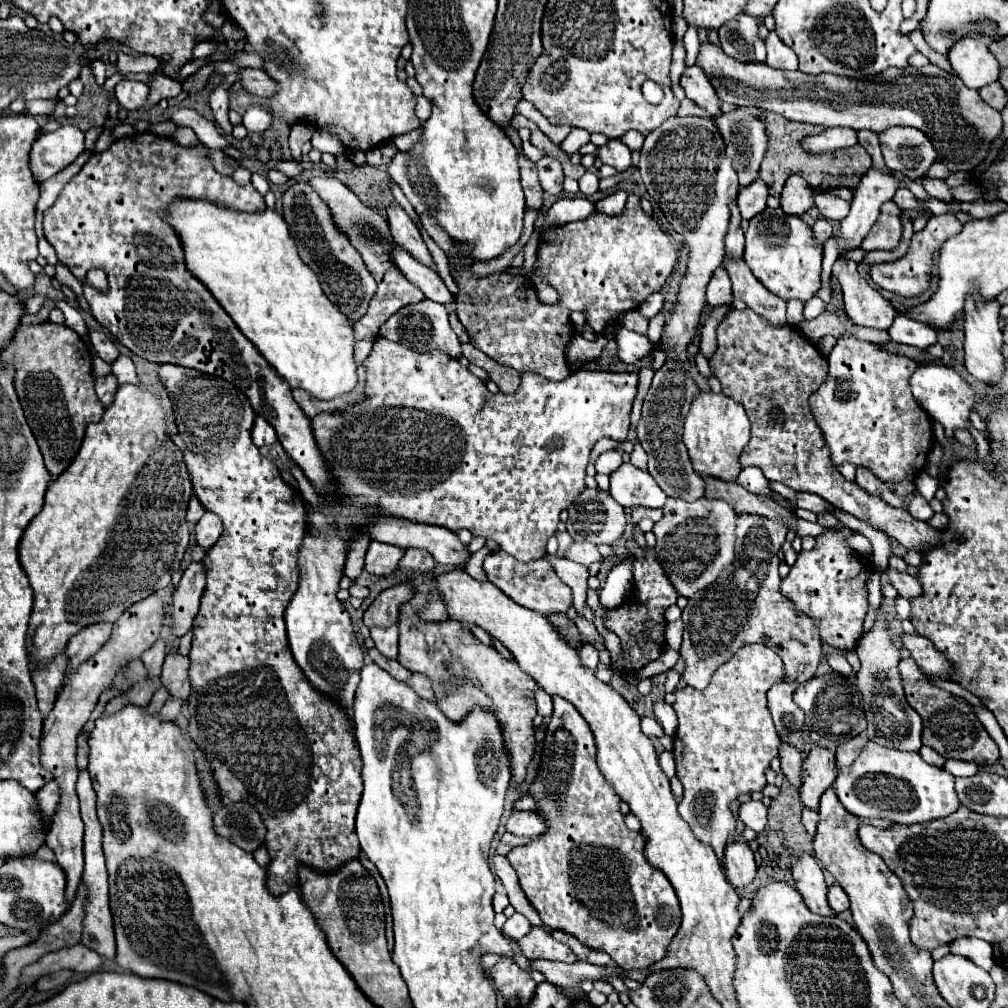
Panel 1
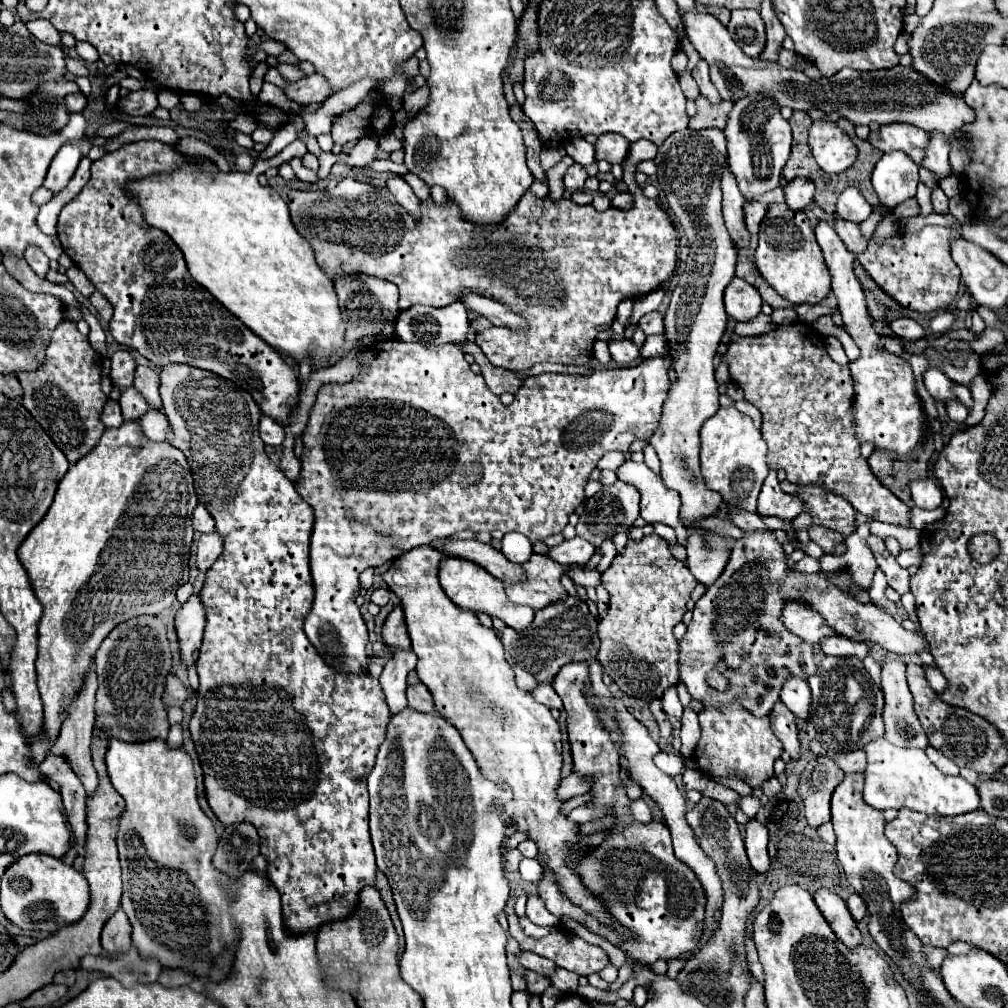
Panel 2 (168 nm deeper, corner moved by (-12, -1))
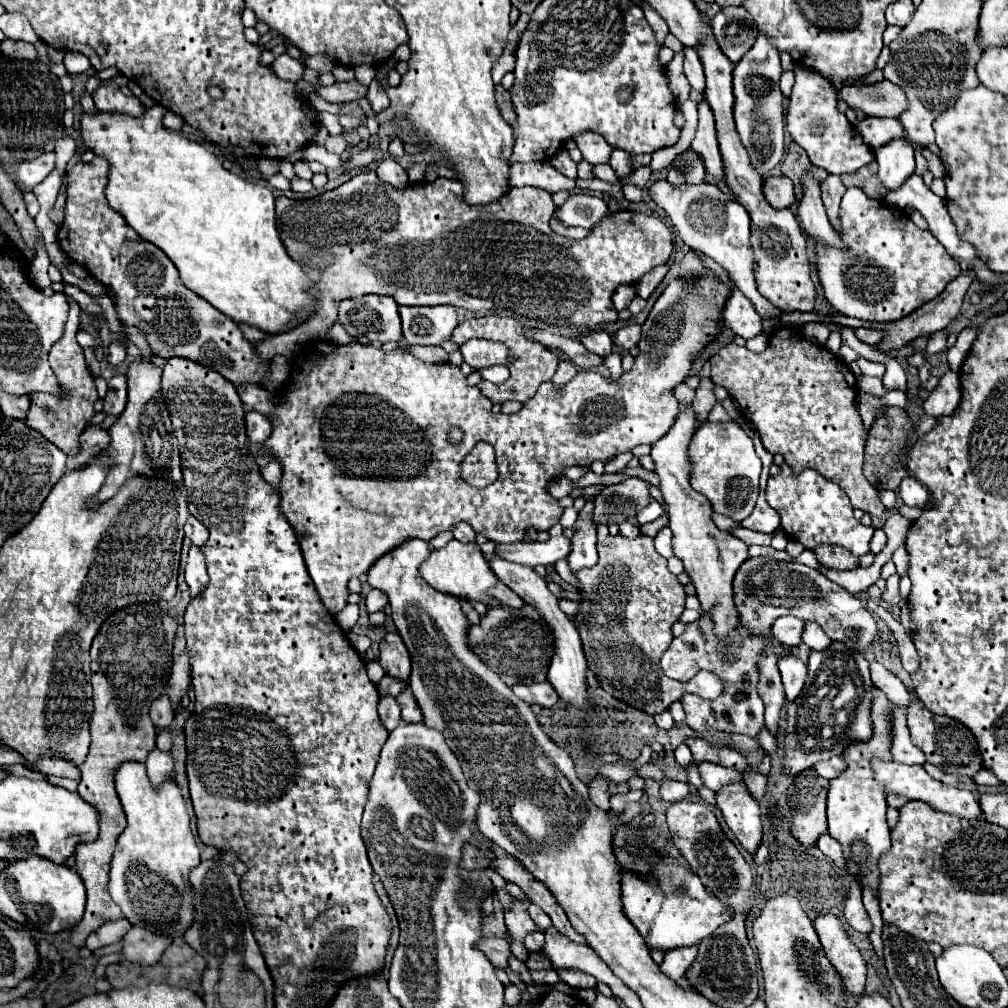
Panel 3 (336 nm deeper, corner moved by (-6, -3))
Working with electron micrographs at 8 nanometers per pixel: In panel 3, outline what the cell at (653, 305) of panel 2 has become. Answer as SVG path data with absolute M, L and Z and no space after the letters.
M616 352L605 357L604 365L610 370L610 375L612 375L611 382L615 383L623 373L621 354Z

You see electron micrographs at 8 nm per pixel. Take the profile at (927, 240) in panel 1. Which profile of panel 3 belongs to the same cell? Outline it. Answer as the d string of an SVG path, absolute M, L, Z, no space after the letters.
M850 187L840 203L842 231L838 237L846 243L846 251L822 247L810 239L816 251L816 269L820 285L828 303L846 317L856 317L872 323L898 321L924 303L936 299L946 285L960 275L960 267L930 231L918 229L910 217L896 209L886 207L886 201L866 197L858 187Z

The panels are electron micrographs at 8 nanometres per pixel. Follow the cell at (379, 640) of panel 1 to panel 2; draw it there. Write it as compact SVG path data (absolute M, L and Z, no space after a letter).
M392 649L392 657L386 663L380 685L386 695L386 703L392 713L406 707L406 675L416 667L416 655L406 649Z

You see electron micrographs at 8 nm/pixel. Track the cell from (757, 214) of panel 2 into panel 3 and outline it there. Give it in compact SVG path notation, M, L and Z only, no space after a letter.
M658 179L650 187L652 201L668 213L668 217L672 219L672 225L678 231L678 235L682 237L682 241L692 251L700 251L700 253L712 257L718 265L722 265L730 273L730 279L734 281L734 285L750 299L750 303L754 303L754 307L762 319L780 317L782 311L778 311L778 307L774 307L756 289L756 281L754 281L754 273L752 273L754 257L752 257L752 247L750 247L750 215L740 203L720 197L718 193L722 193L722 191L718 191L716 185L706 185L706 183L672 185L666 179Z

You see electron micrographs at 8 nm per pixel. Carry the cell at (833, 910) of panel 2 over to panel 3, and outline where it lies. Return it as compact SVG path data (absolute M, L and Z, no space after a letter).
M820 915L814 921L814 929L822 943L822 949L840 979L844 979L846 987L846 1003L838 1003L838 1007L854 1007L858 1003L858 995L864 995L866 983L866 963L856 949L856 945L846 937L842 923L834 915Z

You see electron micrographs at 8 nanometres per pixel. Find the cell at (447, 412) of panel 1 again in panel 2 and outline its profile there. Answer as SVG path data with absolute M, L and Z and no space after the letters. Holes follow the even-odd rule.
M384 339L384 341L372 343L366 351L362 351L360 361L362 361L364 371L354 381L350 381L346 385L332 383L332 385L320 387L320 391L316 395L316 403L310 411L308 425L302 435L302 441L304 441L304 453L300 457L302 479L296 483L296 491L314 509L314 517L316 517L312 539L310 539L310 573L314 579L314 601L312 601L312 609L310 609L308 617L304 619L304 631L306 631L306 637L310 639L310 643L314 645L314 649L334 671L354 673L354 675L366 673L368 663L370 663L370 659L366 655L368 629L366 629L366 623L360 615L356 601L354 601L360 593L358 575L366 567L378 567L390 559L400 557L402 553L406 553L412 547L430 545L434 541L446 539L464 529L472 529L476 533L478 531L492 533L496 529L500 529L502 533L518 531L518 533L526 535L530 539L530 543L544 541L546 537L550 537L554 533L562 533L562 529L568 525L568 517L574 513L574 509L578 505L584 503L584 499L586 499L584 487L588 483L588 475L592 473L596 463L602 459L602 455L608 451L614 451L614 449L626 453L634 439L638 439L638 437L650 439L650 435L654 433L658 419L660 419L662 403L666 399L666 391L670 385L668 369L672 365L670 357L668 359L654 357L654 359L646 359L644 363L640 363L636 367L628 367L628 369L594 369L592 373L586 373L586 375L542 373L542 375L526 377L522 389L514 397L514 403L504 405L500 401L500 397L494 395L486 387L484 377L472 373L468 361L464 359L464 353L452 343L440 345L440 347L422 347L420 343ZM476 467L482 471L480 479L474 485L464 487L462 485L464 477L468 475L470 469L476 469Z

